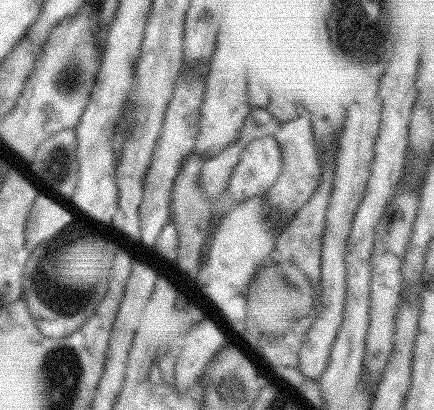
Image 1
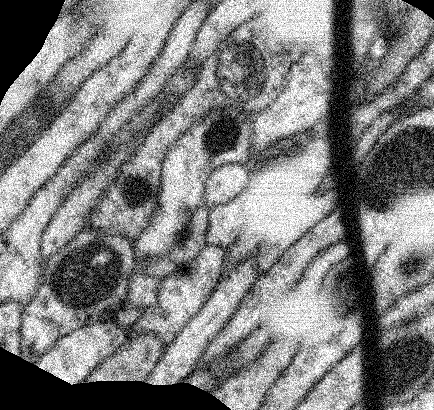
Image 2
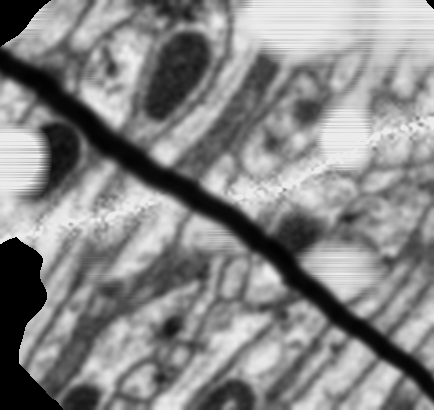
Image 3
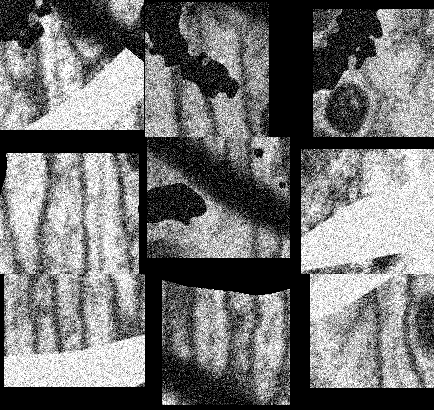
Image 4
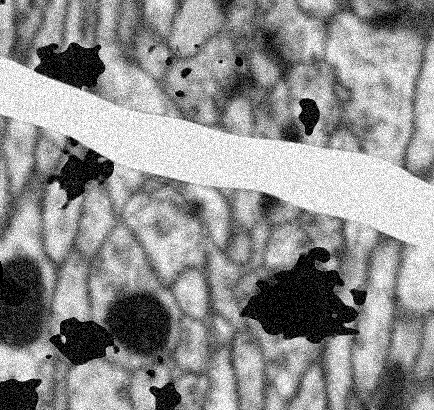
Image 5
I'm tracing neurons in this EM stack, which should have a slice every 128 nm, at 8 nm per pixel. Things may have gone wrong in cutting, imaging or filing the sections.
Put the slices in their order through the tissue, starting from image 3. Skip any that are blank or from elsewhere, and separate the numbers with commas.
3, 1, 2, 4, 5

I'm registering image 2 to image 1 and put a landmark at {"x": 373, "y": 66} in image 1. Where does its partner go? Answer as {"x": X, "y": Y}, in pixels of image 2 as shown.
{"x": 97, "y": 233}

